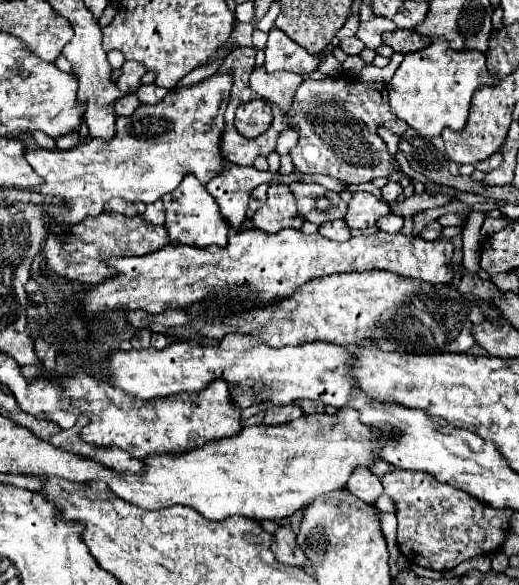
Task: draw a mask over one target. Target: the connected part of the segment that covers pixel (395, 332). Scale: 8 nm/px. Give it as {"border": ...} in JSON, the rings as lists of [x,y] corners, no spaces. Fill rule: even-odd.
{"border":[[[363,271],[363,273],[339,273],[331,277],[321,277],[319,281],[309,281],[295,293],[295,297],[287,297],[287,301],[281,301],[271,307],[253,309],[251,313],[243,313],[239,317],[227,317],[227,321],[207,323],[197,321],[189,323],[187,315],[183,311],[167,311],[161,315],[149,315],[143,311],[131,313],[129,323],[133,327],[149,327],[155,333],[176,334],[185,330],[186,339],[204,337],[211,344],[223,339],[227,333],[241,333],[261,339],[269,347],[285,347],[285,345],[305,345],[309,341],[327,341],[337,343],[341,347],[359,343],[361,339],[371,339],[379,345],[383,351],[407,351],[407,353],[465,353],[469,351],[477,341],[473,337],[473,325],[483,323],[485,315],[481,311],[481,301],[471,295],[461,295],[455,291],[453,285],[427,285],[423,281],[411,281],[405,277],[399,277],[391,271]]]}

